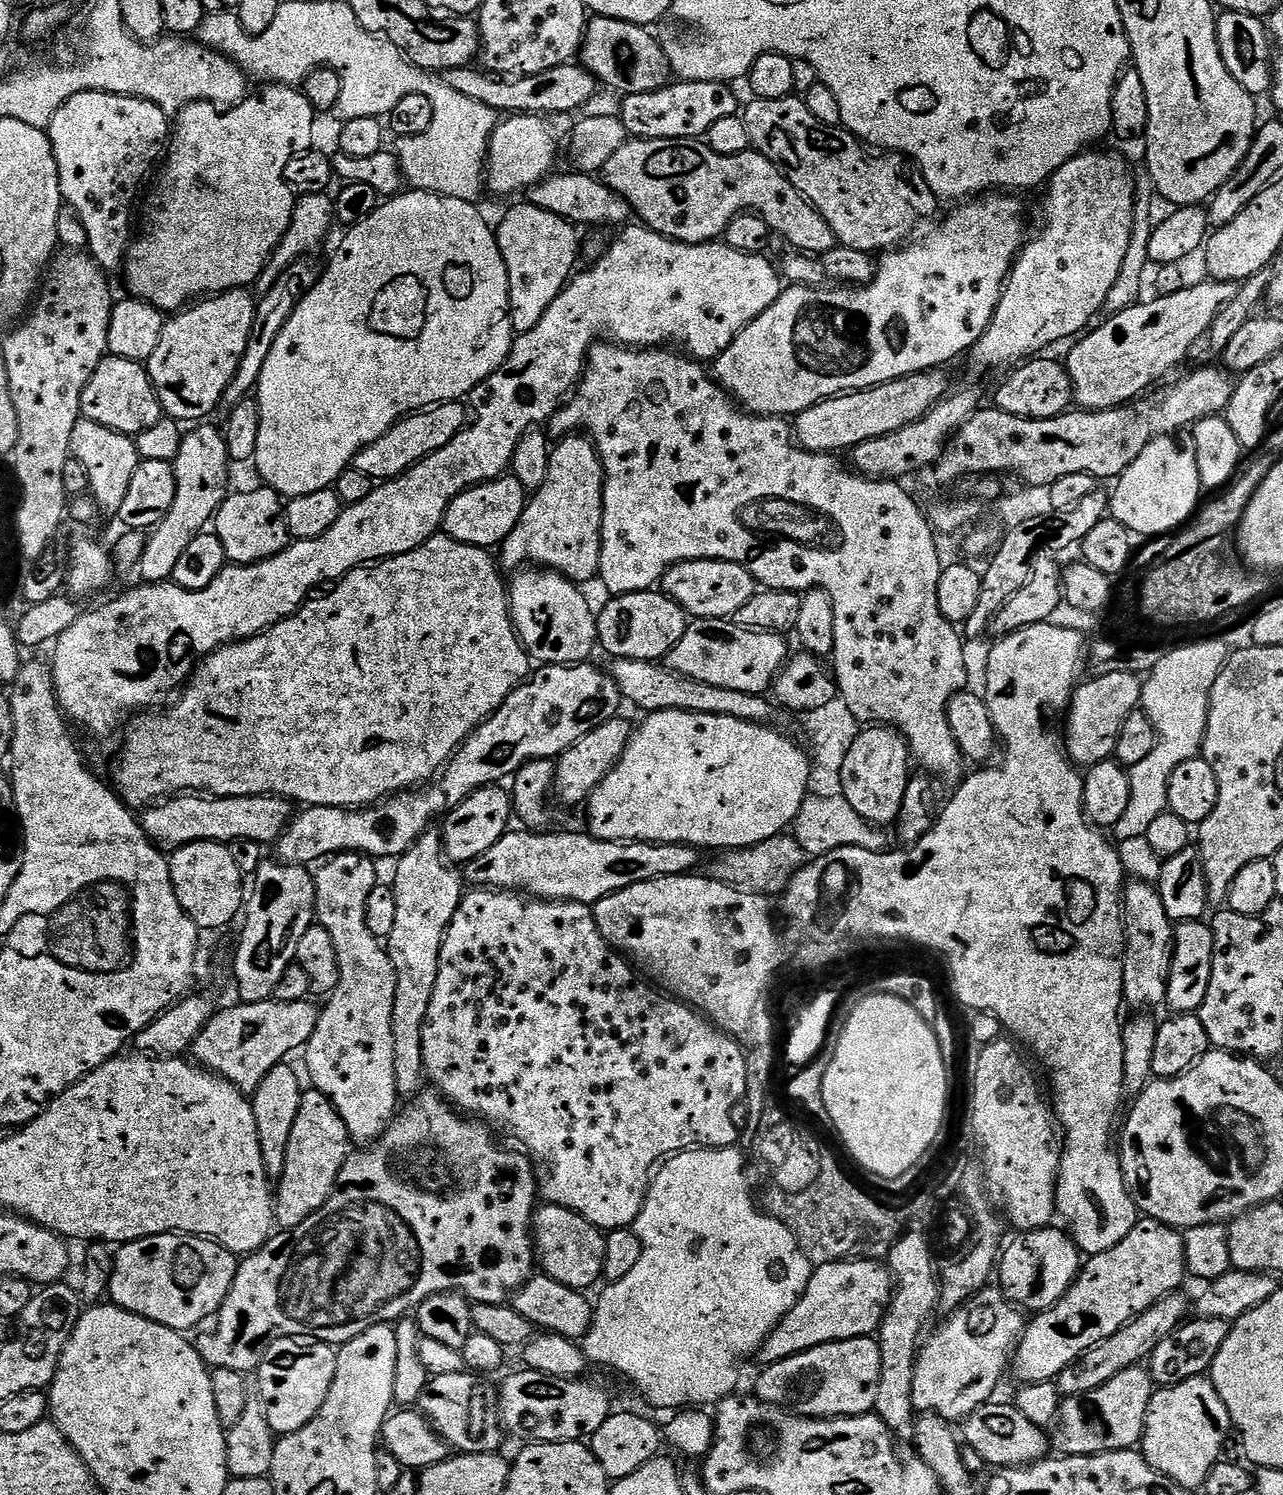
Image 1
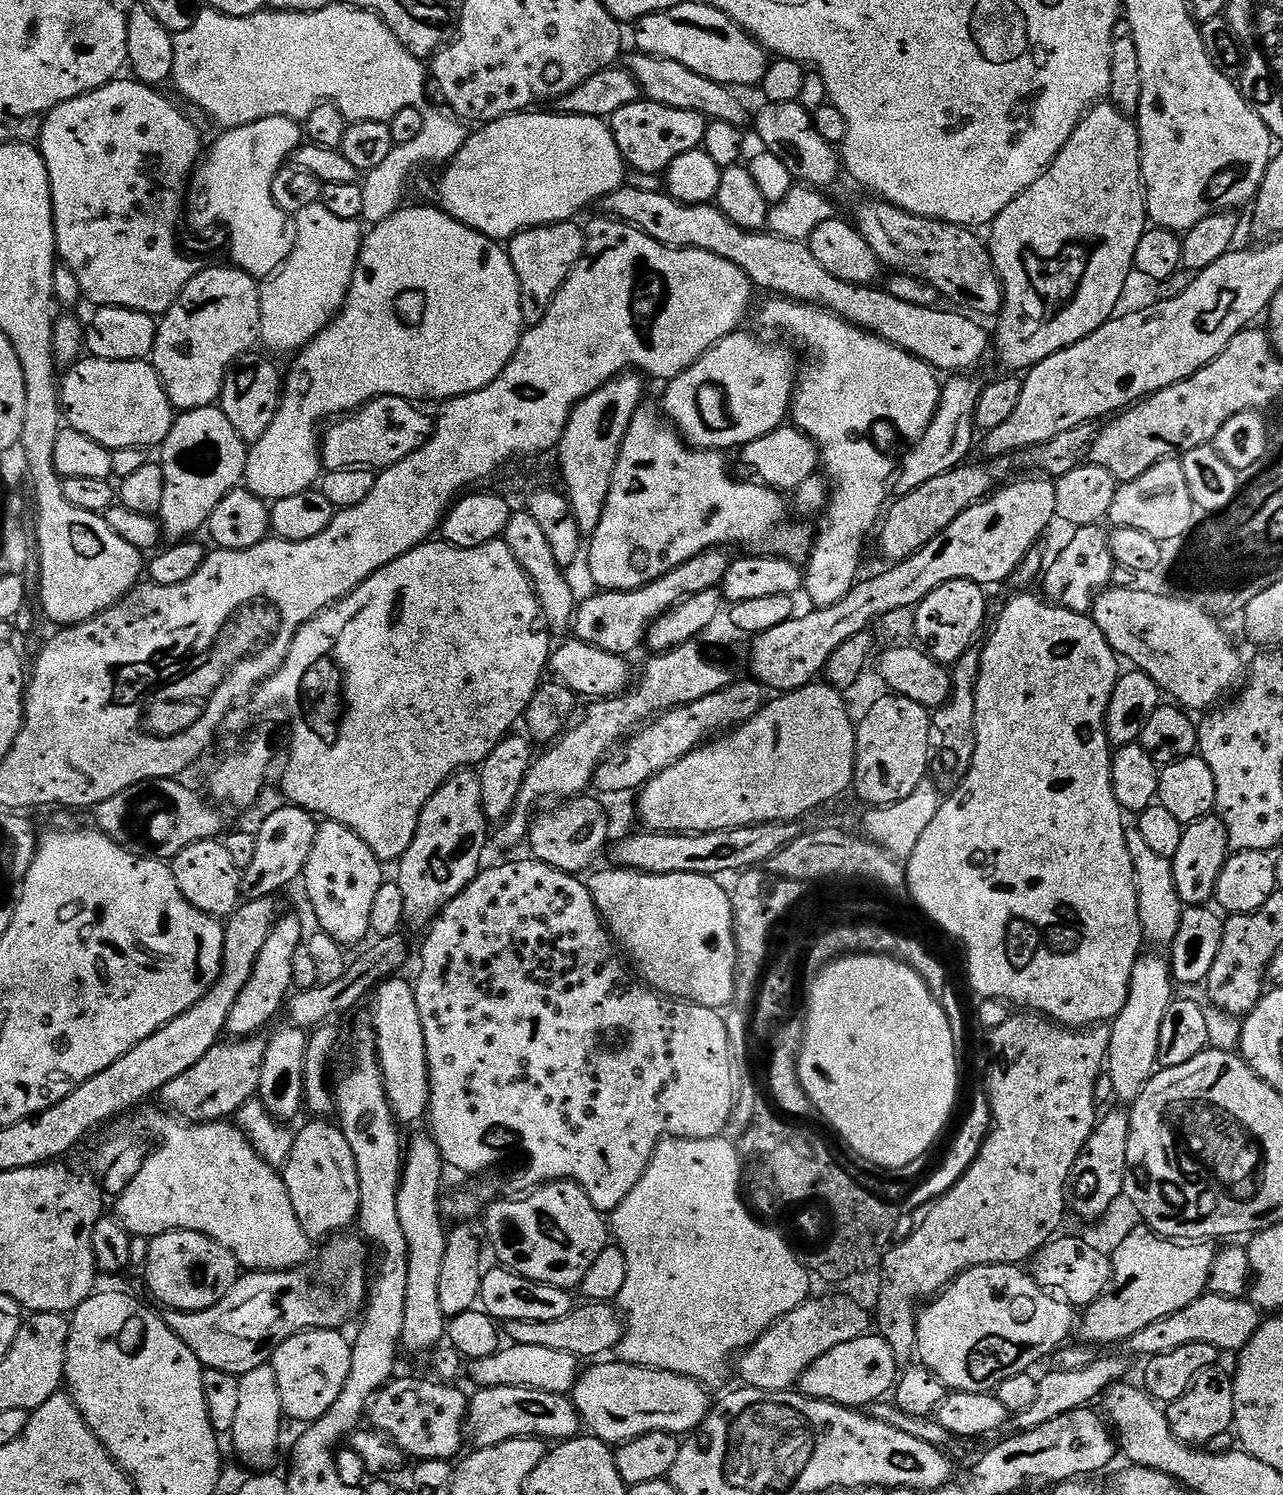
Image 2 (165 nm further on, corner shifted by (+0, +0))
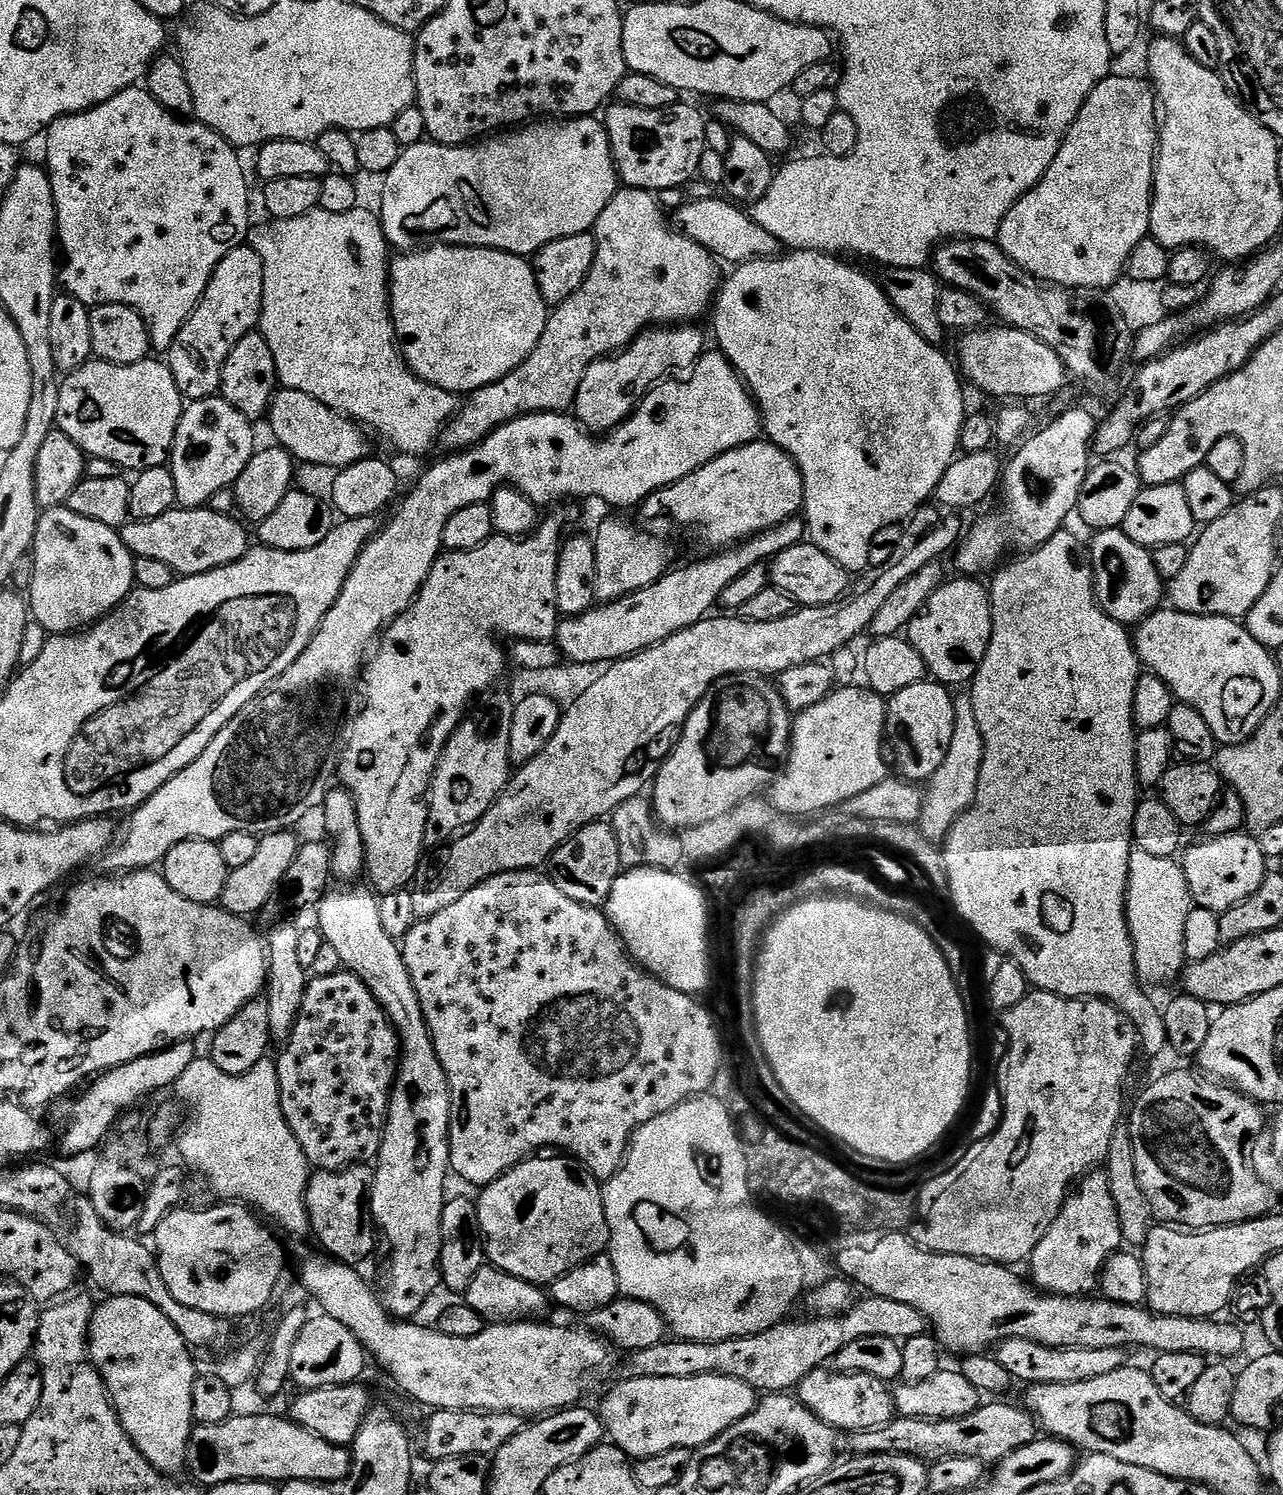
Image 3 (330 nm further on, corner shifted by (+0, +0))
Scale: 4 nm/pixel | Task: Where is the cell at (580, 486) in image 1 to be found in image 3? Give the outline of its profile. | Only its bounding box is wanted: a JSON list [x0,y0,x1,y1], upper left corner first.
[574,326,705,434]

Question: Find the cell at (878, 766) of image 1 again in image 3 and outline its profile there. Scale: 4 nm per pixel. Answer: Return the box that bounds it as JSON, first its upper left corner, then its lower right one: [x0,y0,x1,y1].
[884,678,954,782]

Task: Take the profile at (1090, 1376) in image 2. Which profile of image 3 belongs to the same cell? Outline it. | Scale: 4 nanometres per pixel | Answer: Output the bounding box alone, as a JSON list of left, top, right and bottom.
[842,1402,1038,1464]

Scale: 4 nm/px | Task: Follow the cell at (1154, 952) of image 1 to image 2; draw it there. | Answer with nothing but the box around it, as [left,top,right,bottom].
[1106,954,1174,1102]

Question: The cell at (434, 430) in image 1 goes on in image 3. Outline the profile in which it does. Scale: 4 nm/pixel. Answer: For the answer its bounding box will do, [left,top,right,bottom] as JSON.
[266,387,369,470]

